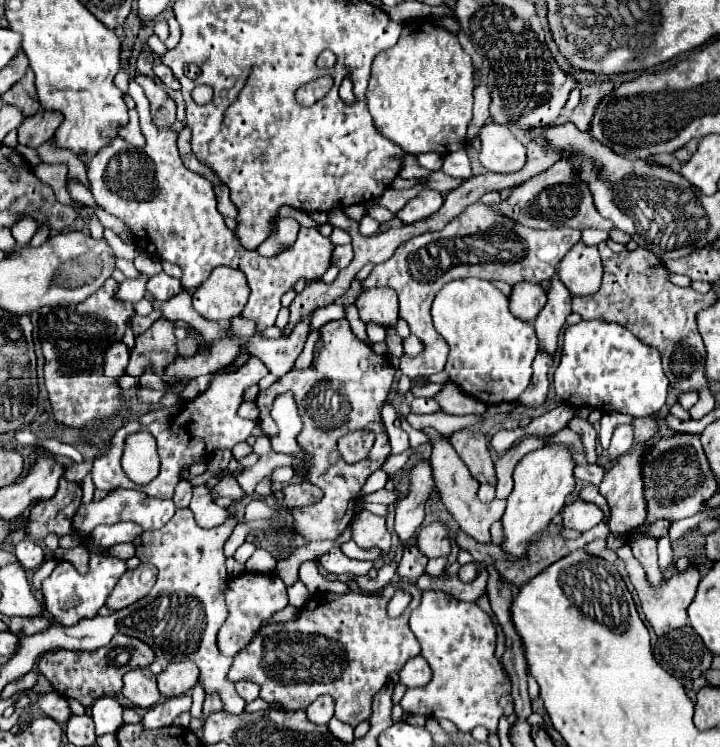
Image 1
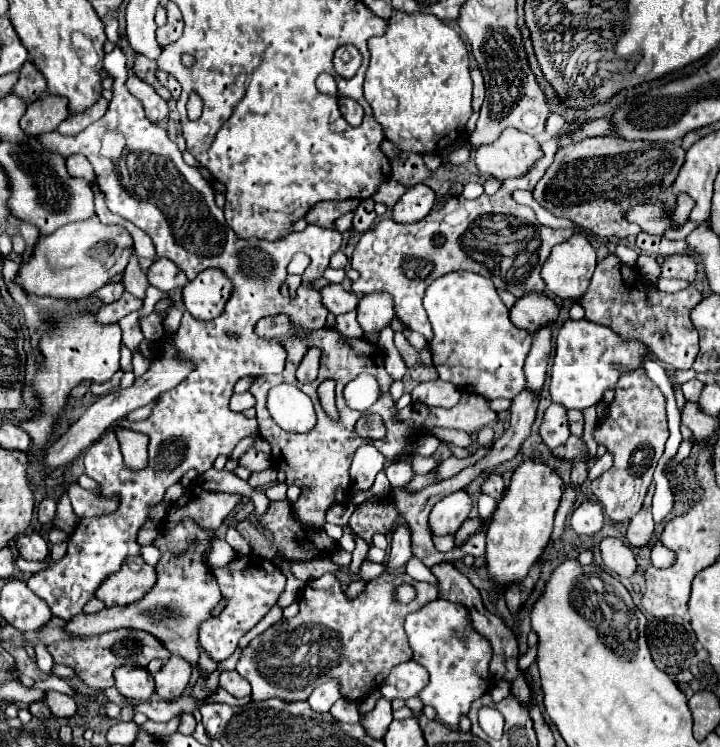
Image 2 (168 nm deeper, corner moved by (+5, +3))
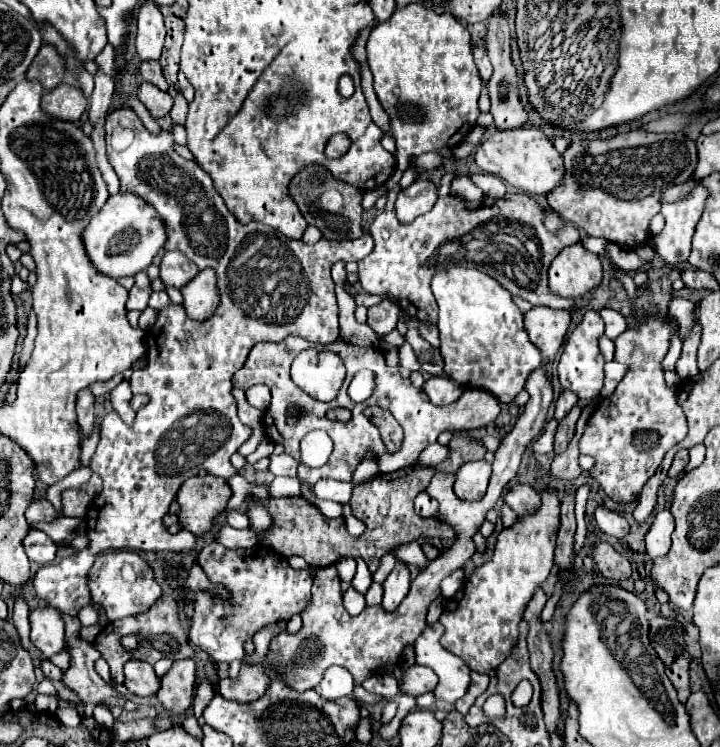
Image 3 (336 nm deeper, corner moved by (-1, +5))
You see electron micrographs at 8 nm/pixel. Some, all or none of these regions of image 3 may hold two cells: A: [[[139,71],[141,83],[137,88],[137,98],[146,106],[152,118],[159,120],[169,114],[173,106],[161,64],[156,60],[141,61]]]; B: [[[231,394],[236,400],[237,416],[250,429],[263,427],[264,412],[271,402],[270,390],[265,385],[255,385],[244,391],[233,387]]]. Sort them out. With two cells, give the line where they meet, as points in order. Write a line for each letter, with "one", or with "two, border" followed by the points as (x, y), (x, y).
A: two, border (141, 81), (153, 83), (166, 91)
B: two, border (245, 391), (246, 401), (250, 405), (264, 411)

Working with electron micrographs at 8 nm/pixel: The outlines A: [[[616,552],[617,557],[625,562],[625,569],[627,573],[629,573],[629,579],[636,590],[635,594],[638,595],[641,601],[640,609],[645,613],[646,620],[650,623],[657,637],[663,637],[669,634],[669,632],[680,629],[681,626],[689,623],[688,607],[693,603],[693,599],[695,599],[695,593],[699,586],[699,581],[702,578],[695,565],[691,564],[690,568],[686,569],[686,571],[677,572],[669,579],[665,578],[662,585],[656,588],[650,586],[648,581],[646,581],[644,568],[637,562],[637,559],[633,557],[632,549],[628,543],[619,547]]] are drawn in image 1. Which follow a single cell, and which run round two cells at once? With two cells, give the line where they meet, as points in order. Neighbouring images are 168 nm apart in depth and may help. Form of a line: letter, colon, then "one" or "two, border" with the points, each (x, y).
A: one

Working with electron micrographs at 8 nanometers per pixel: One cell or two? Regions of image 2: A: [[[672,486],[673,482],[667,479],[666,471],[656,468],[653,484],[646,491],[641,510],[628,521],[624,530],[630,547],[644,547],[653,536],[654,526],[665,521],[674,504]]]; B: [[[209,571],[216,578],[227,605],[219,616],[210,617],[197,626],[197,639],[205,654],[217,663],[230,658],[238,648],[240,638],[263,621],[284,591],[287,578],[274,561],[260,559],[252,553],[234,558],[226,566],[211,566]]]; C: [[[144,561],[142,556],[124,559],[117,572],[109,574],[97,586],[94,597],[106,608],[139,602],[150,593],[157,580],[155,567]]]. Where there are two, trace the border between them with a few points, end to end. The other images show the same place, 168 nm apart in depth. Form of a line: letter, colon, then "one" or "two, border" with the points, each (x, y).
A: two, border (653, 483), (654, 491), (650, 511), (655, 524)
B: one
C: one

